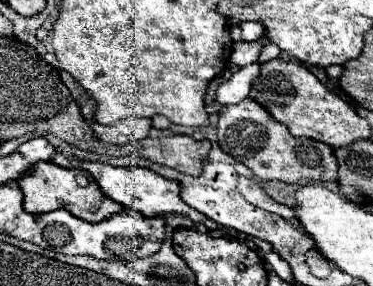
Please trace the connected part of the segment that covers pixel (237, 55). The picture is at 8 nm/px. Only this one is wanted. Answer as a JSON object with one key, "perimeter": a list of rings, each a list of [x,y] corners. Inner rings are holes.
{"perimeter":[[[264,33],[260,39],[252,41],[252,43],[246,43],[246,41],[234,43],[232,55],[230,55],[230,65],[242,67],[242,65],[248,65],[248,63],[256,63],[258,57],[260,57],[262,47],[264,47],[266,43],[270,43],[270,37],[268,37],[266,33]]]}

